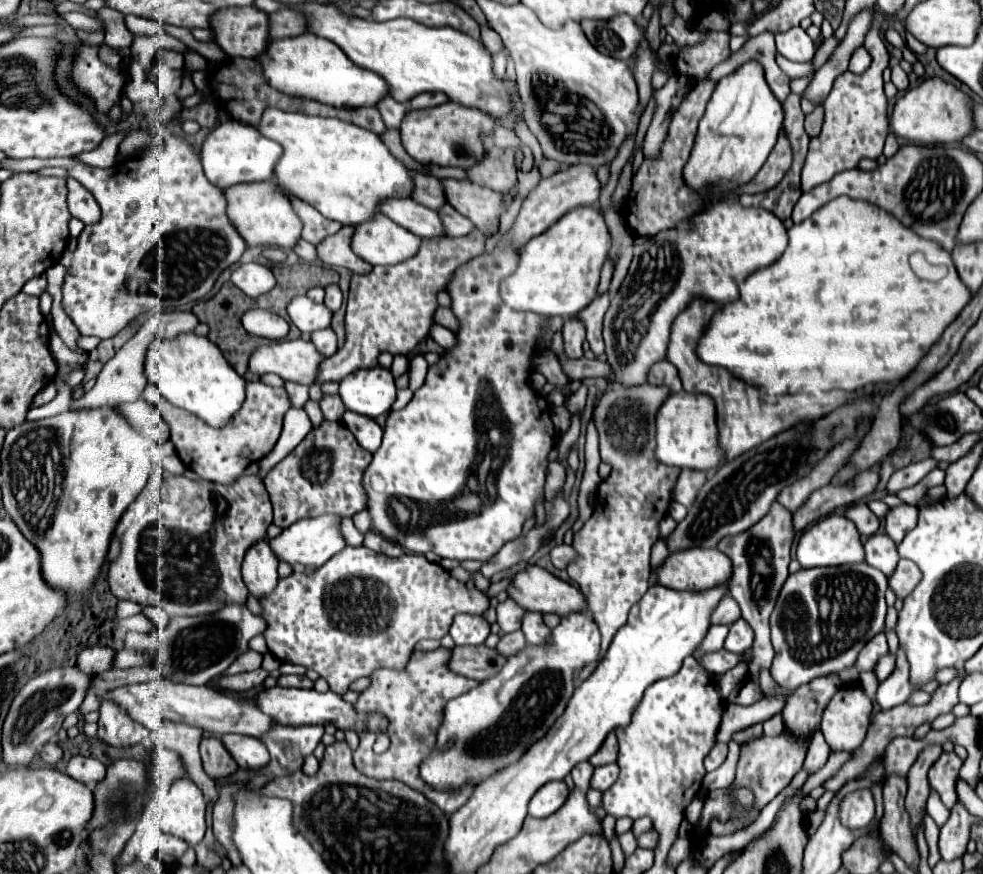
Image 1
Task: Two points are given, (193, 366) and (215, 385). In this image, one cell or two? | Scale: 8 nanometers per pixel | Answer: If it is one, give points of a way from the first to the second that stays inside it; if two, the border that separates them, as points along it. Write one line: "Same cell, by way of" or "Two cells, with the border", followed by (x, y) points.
Same cell, by way of (200, 381)

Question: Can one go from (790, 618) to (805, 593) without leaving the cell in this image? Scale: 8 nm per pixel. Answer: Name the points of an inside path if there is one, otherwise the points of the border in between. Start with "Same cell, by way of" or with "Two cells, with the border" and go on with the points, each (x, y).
Same cell, by way of (815, 617)

